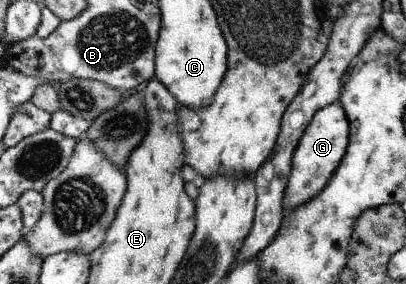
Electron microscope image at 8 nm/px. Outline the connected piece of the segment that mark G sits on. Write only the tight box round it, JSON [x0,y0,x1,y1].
[282,100,350,211]

